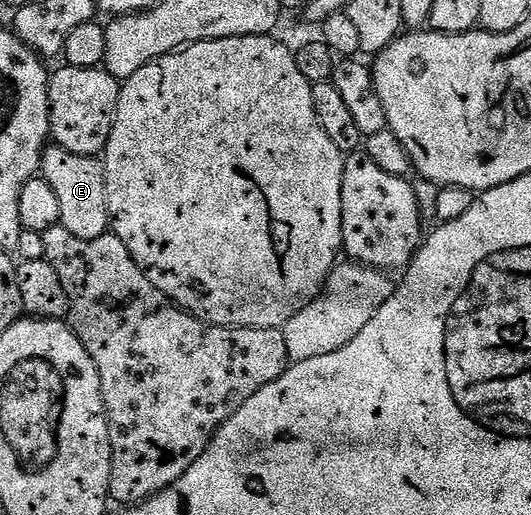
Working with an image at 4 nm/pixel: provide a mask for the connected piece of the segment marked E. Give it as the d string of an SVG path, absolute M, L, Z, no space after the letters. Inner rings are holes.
M54 145L48 146L43 153L41 178L53 188L61 209L60 224L69 229L73 237L93 241L93 237L108 234L111 218L107 212L105 173L98 158L69 153L69 149L61 149Z

